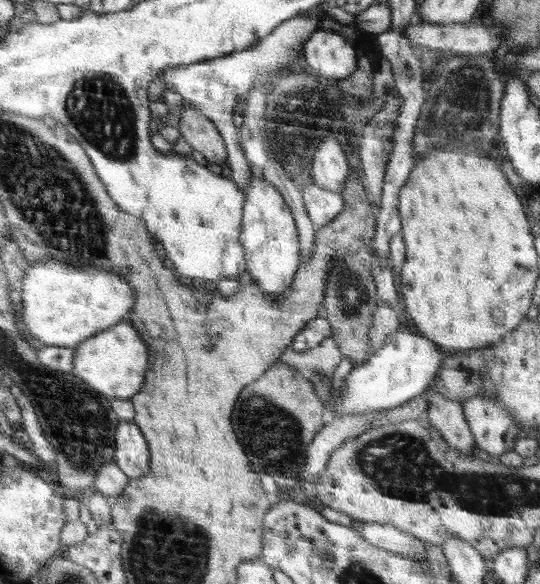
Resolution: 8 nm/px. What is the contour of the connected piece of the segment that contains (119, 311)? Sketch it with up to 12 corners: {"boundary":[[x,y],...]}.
{"boundary":[[52,258],[23,279],[18,320],[74,348],[126,321],[119,274]]}

